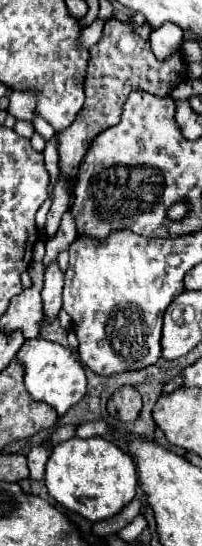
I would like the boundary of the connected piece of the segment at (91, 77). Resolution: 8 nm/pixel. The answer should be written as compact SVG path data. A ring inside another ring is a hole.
M110 18L104 24L100 40L90 48L90 60L84 80L84 94L86 102L82 106L82 112L78 112L74 124L70 128L62 130L58 136L58 154L60 154L60 170L70 178L70 184L76 178L76 170L90 146L90 142L106 128L120 122L122 106L130 92L134 90L146 90L156 96L166 96L166 92L180 80L186 78L186 60L184 56L172 56L164 62L158 62L150 48L144 48L144 40L138 40L138 46L132 54L122 54L118 48L120 34L128 30L126 22L120 22L116 18Z

